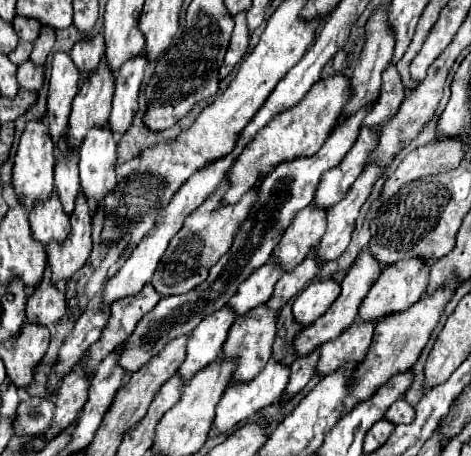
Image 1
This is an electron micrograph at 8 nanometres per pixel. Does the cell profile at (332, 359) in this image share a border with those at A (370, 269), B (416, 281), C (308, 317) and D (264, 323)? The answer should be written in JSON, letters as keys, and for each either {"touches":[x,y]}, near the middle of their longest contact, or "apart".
{"A":{"touches":[339,334]},"B":{"touches":[367,321]},"C":"apart","D":"apart"}

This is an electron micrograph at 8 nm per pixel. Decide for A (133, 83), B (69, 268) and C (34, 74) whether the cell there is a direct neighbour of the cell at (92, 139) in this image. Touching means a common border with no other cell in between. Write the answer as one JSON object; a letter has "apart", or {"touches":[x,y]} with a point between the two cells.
{"A":{"touches":[112,133]},"B":{"touches":[87,201]},"C":"apart"}

